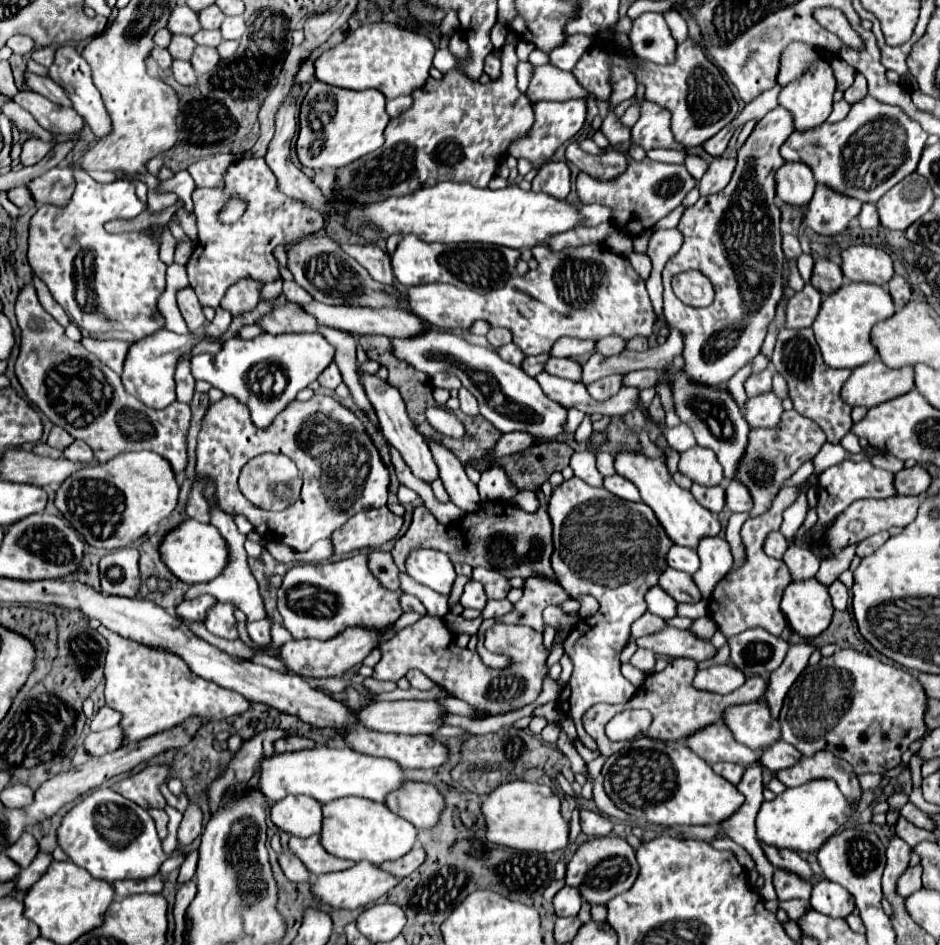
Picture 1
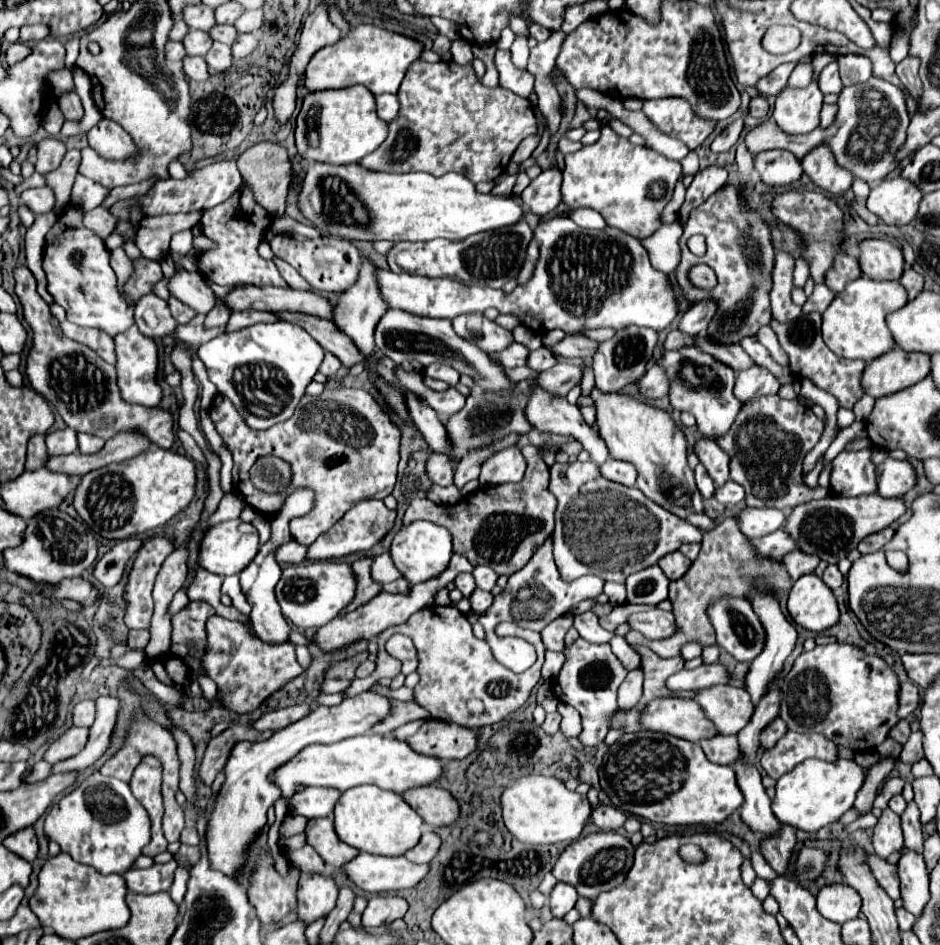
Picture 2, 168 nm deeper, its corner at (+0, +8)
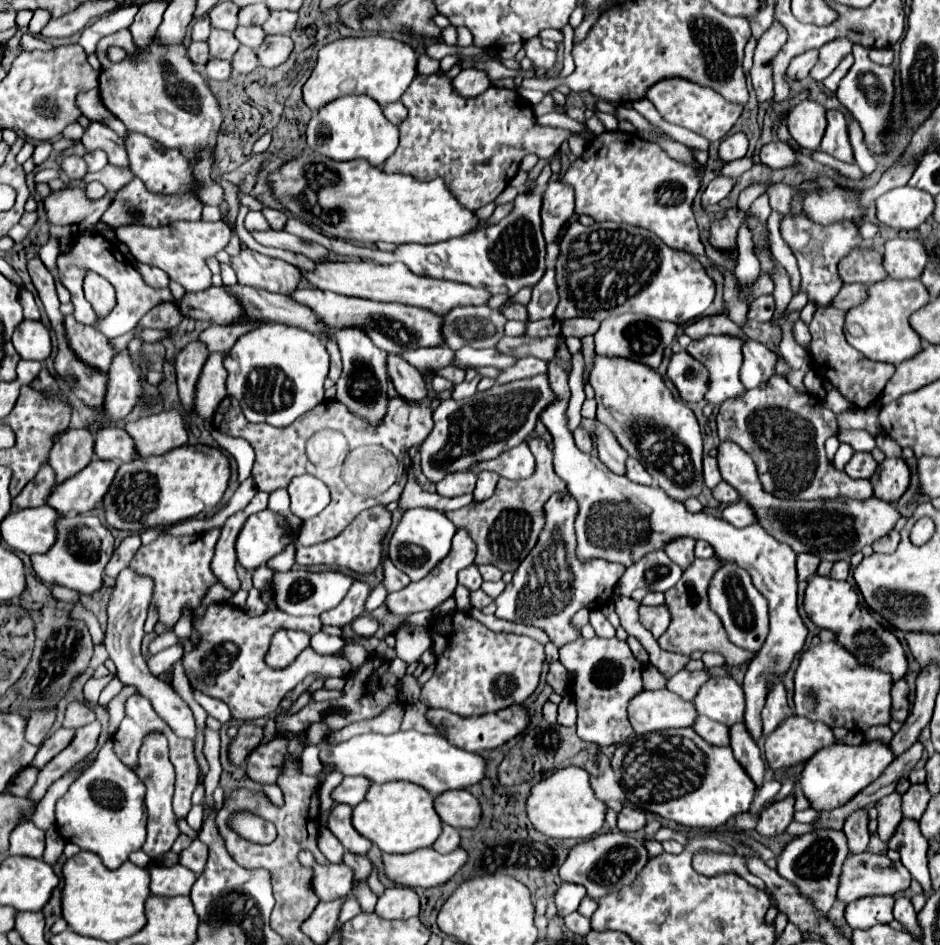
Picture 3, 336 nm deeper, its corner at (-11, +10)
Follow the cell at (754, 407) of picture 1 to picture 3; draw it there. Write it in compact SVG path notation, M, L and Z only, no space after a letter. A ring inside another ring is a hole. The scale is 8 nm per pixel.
M746 340L742 356L744 362L740 368L740 382L744 384L744 388L756 388L774 374L776 354L758 340Z

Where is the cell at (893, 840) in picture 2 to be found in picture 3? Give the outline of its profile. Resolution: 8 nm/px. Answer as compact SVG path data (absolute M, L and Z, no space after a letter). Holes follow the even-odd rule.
M894 790L892 794L876 802L876 810L878 810L878 834L886 842L902 820L902 796Z

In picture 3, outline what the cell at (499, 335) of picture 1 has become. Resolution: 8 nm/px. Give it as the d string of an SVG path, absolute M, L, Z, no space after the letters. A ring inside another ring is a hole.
M548 268L542 280L532 288L532 298L528 302L530 320L550 318L558 306L558 286L556 286L556 270Z

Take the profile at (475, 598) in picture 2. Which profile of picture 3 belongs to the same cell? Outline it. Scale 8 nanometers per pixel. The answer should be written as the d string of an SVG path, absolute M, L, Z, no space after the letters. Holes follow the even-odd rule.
M474 590L474 592L470 592L470 604L472 604L472 608L482 610L482 608L488 606L490 602L492 602L492 598L490 598L484 590Z

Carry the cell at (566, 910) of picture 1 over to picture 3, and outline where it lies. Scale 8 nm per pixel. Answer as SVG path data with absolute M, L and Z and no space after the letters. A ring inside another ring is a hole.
M560 884L556 894L554 894L554 902L556 902L556 908L558 908L558 916L568 916L572 914L580 900L586 896L584 892L584 886L578 886L578 884Z

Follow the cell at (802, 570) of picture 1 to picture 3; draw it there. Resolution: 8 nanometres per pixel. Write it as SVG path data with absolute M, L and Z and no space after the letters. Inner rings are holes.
M798 554L798 560L796 560L796 570L798 570L798 580L808 580L816 568L820 564L820 558L818 556L812 556L812 554Z

